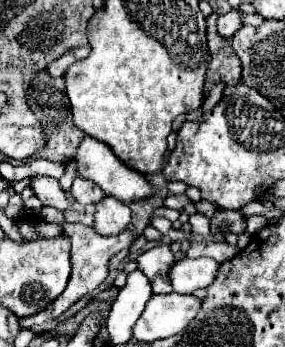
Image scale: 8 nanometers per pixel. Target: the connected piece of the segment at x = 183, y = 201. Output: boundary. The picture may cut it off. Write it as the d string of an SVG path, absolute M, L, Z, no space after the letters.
M183 193L183 195L169 195L169 197L165 199L165 207L169 207L169 209L179 209L179 211L183 211L187 203L191 203L191 199L189 199L185 193Z

